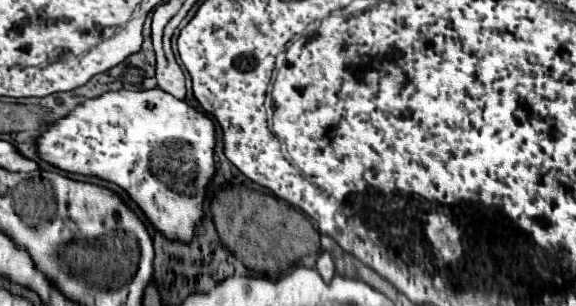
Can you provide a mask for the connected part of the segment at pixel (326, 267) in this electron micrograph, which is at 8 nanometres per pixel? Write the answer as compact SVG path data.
M321 252L321 254L319 254L315 268L317 268L317 272L321 274L321 278L323 278L325 282L329 282L329 280L333 278L333 274L335 274L335 266L333 266L333 260L331 260L331 256L329 256L327 252Z

